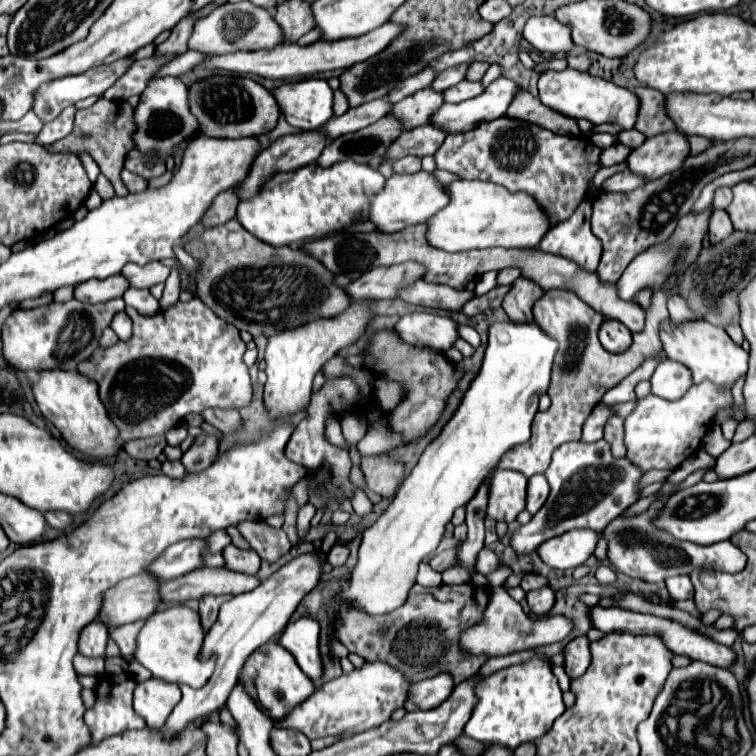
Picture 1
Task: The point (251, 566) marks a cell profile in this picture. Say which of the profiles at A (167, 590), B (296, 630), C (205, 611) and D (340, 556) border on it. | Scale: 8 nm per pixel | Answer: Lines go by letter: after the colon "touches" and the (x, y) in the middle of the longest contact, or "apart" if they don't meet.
A: touches (239, 571)
B: apart
C: apart
D: apart

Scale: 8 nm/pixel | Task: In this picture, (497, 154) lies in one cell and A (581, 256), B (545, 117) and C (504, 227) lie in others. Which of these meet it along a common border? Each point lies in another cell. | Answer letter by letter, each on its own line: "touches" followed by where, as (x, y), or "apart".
A: touches (572, 213)
B: touches (542, 126)
C: touches (513, 191)

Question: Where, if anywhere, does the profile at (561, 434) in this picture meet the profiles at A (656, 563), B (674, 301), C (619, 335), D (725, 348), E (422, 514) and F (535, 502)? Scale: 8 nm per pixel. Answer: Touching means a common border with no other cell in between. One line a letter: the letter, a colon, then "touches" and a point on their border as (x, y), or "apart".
A: apart
B: touches (666, 306)
C: touches (607, 349)
D: touches (659, 331)
E: touches (555, 353)
F: touches (535, 475)

